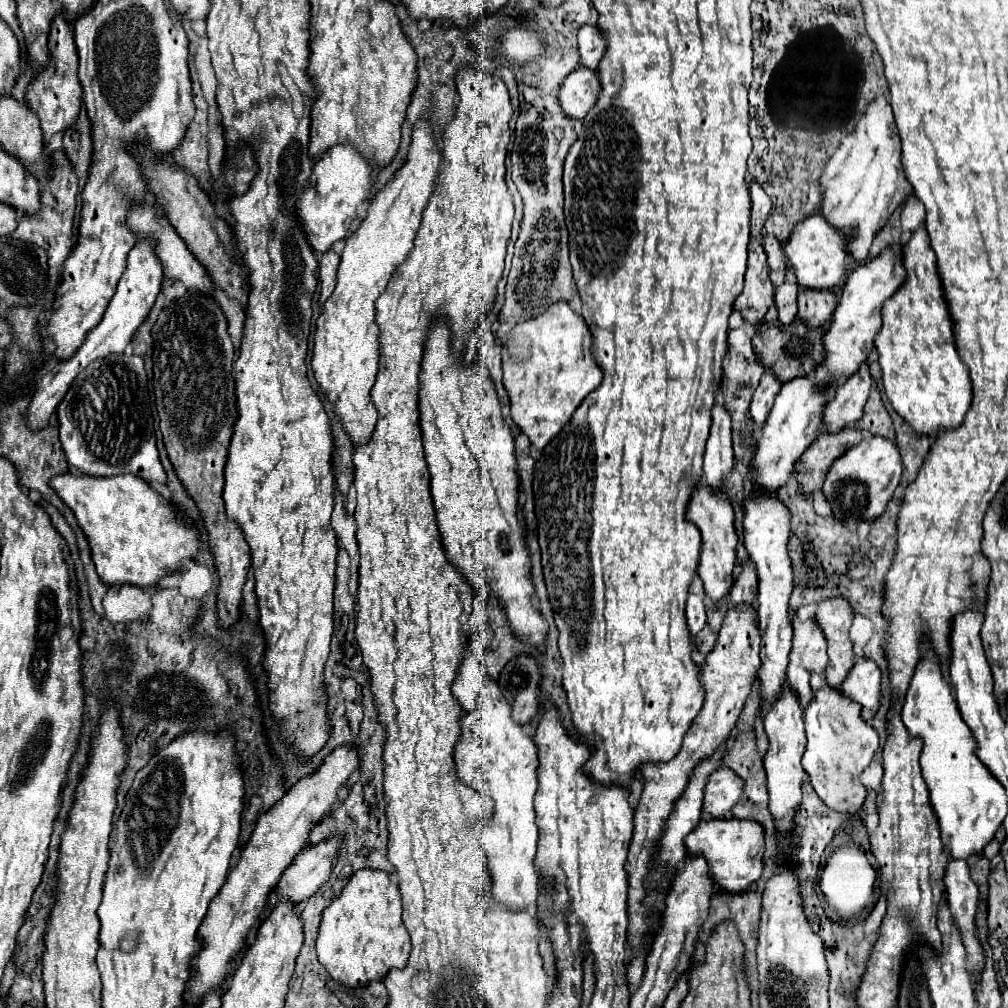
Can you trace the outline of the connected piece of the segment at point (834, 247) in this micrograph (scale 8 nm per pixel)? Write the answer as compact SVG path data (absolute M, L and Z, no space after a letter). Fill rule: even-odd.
M812 214L800 224L796 224L790 238L784 242L784 252L786 252L788 264L796 270L798 284L806 288L826 288L826 290L828 288L832 290L844 284L848 264L850 264L850 252L848 252L850 240L852 240L850 234L846 234L840 228L834 228L820 214Z

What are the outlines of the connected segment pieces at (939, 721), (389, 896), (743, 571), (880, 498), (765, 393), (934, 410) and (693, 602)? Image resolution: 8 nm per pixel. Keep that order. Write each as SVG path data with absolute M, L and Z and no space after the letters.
M926 632L920 636L920 660L900 710L902 722L910 738L920 738L924 748L920 754L922 776L930 790L930 804L938 816L942 842L948 844L952 858L968 858L982 852L982 848L994 838L994 832L1006 816L1006 794L1002 784L990 776L990 770L974 756L974 734L966 728L952 686L946 680L938 654L932 652L932 640Z
M354 872L340 896L322 914L316 938L320 964L324 964L336 982L350 988L382 980L390 968L404 968L412 944L402 922L402 910L402 894L398 886L390 882L388 872Z
M744 560L740 566L740 574L730 590L730 606L736 606L740 602L748 602L752 604L756 600L756 592L758 592L758 578L756 578L756 568L752 564L752 560Z
M874 436L870 440L862 440L846 454L842 454L826 472L826 480L822 492L832 506L836 518L842 520L844 526L856 530L858 522L872 522L886 510L890 496L894 494L902 476L902 462L898 454L898 446L888 438Z
M766 368L764 374L762 374L762 380L760 380L760 384L758 384L758 388L752 396L752 404L750 404L750 416L756 424L762 426L766 422L766 416L768 416L772 404L774 404L774 398L778 394L780 386L782 384L776 380L774 370Z
M920 226L910 242L904 246L904 264L906 264L906 282L904 286L882 306L882 330L874 338L878 348L878 362L882 368L884 392L892 408L908 422L908 426L918 434L936 434L938 430L952 430L962 424L968 406L972 404L972 382L968 378L968 368L962 364L954 344L954 322L948 312L948 302L944 296L942 280L936 266L934 250L930 248L928 232Z
M690 594L688 596L688 602L686 602L686 620L688 620L692 636L696 636L704 628L704 624L706 624L704 596L700 596L700 594Z

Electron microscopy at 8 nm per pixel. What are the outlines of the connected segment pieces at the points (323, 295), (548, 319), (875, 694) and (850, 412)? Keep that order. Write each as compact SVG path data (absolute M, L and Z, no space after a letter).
M328 250L320 256L320 270L318 270L318 276L320 276L320 286L322 286L322 292L320 292L320 304L324 304L324 300L334 292L336 288L336 272L338 272L338 266L340 266L340 254L336 254L334 250Z
M556 302L544 314L514 326L502 342L502 366L512 420L538 450L570 422L584 396L602 382L602 368L592 354L590 330L568 302Z
M862 656L854 664L854 668L850 670L848 678L840 688L848 698L862 704L862 718L868 722L874 718L874 714L880 708L882 680L884 680L884 674L880 666L874 664L874 660L866 660L866 656Z
M862 364L862 368L846 378L844 384L836 386L830 402L824 410L824 424L828 432L838 432L846 426L856 424L862 418L864 404L868 402L872 388L872 374L870 364Z

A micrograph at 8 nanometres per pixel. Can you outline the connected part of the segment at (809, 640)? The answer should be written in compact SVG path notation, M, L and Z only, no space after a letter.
M794 618L794 640L788 664L788 682L798 692L802 706L808 706L812 698L810 688L810 672L816 670L818 674L824 672L828 664L826 652L826 636L822 636L818 622L814 618L800 620Z

